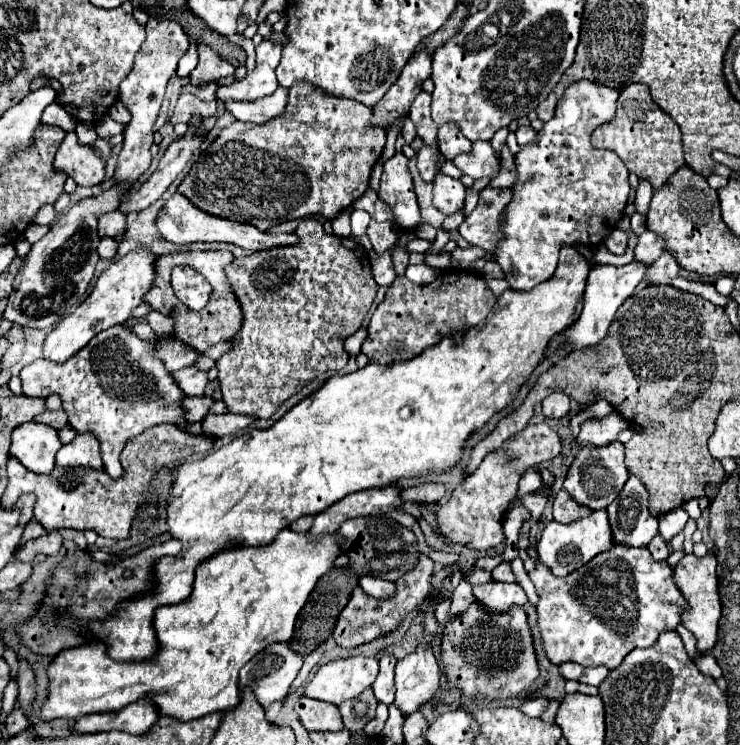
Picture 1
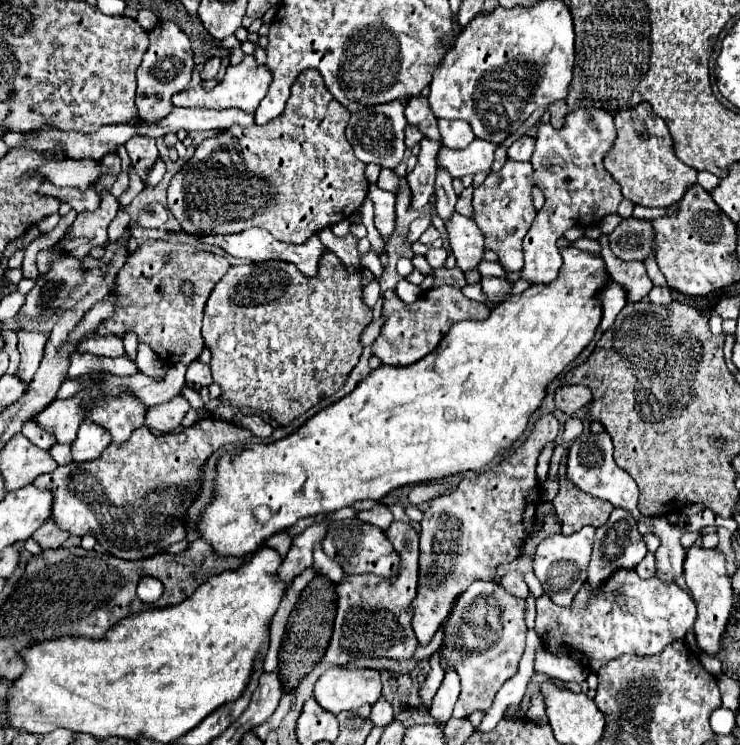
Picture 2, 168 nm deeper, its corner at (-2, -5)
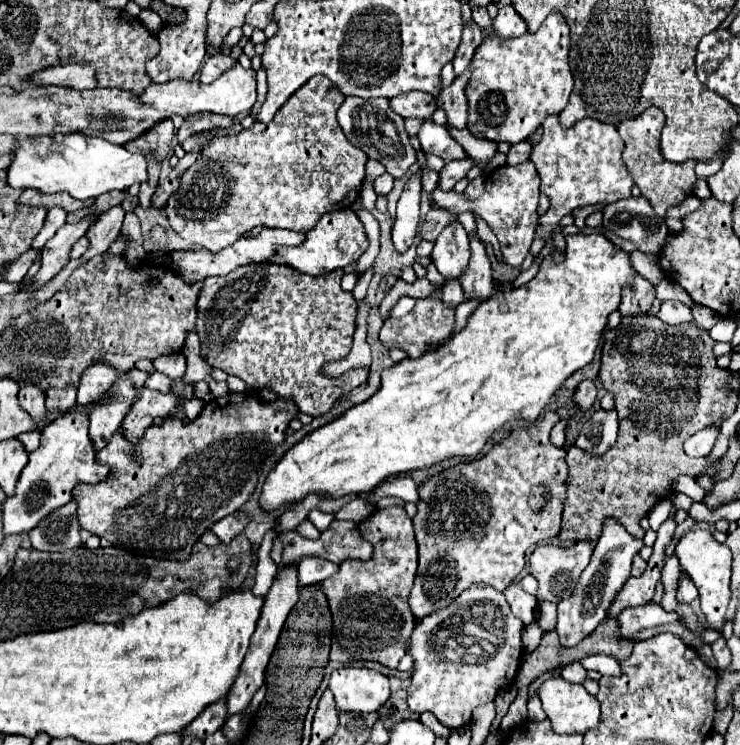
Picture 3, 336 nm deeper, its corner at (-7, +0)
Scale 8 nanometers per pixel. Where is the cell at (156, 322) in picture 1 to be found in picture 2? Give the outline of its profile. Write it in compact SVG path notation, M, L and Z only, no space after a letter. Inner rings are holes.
M88 335L80 345L78 353L94 353L102 357L122 357L122 339L118 337L94 337Z

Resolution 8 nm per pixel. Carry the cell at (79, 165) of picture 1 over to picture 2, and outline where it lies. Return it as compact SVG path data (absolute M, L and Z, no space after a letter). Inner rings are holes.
M44 181L38 189L38 195L42 197L56 197L60 199L62 203L68 203L76 213L80 211L94 211L98 205L100 205L100 199L98 199L98 193L96 189L88 189L86 193L78 191L78 189L72 189L72 187L54 187L52 183Z

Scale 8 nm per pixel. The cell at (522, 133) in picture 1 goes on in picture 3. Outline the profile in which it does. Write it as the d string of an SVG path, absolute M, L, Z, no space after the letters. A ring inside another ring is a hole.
M523 140L523 142L517 142L515 146L511 146L511 150L507 152L507 164L521 164L521 162L527 162L529 160L529 156L531 156L531 150L533 150L533 146L527 142L527 140Z

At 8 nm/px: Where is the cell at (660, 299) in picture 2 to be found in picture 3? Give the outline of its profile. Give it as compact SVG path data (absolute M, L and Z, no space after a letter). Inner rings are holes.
M663 302L661 308L659 308L659 314L657 314L663 322L667 324L687 324L693 320L691 316L691 308L687 308L685 304L681 302Z

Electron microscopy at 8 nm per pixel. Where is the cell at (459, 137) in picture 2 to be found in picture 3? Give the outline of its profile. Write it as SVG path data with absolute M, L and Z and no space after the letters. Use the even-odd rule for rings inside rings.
M467 68L461 76L455 78L455 82L449 88L443 88L439 94L439 108L447 114L447 128L463 130L467 128L467 98L463 98L463 90L467 86L467 78L471 78L471 68Z

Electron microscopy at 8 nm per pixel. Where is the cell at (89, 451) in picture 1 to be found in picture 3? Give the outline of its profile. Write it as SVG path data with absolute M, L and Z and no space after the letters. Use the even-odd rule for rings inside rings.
M127 376L115 382L115 388L111 388L111 392L115 398L103 398L89 416L89 438L95 450L103 450L107 446L111 434L121 426L127 410L133 404L135 388Z

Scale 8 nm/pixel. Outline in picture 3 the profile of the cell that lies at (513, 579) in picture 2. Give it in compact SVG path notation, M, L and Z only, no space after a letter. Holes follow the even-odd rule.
M513 582L505 592L505 598L511 606L511 612L523 622L529 624L535 620L535 608L537 608L537 598L527 594L521 586L521 582Z

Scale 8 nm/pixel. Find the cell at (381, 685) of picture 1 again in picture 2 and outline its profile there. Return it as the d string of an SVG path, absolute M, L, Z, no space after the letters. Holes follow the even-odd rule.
M380 697L380 699L372 705L370 721L374 723L374 727L386 727L386 725L390 725L390 721L394 721L392 705L390 705L384 697Z

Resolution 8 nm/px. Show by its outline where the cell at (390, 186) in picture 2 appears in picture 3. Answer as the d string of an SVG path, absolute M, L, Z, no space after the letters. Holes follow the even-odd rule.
M385 172L375 180L375 192L377 194L389 194L391 190L393 190L393 176Z

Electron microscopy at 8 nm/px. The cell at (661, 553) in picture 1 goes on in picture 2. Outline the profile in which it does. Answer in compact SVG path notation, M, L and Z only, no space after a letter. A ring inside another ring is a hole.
M648 553L648 555L642 559L642 563L636 565L636 571L638 571L638 575L640 575L642 579L654 577L654 573L656 573L656 561L654 561L654 555Z

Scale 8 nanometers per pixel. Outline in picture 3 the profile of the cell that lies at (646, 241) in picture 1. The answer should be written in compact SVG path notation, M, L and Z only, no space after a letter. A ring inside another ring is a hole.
M635 274L633 284L625 286L623 292L621 292L619 312L623 316L625 314L647 312L653 302L655 302L655 288L653 288L653 284L647 278L643 278L641 274Z

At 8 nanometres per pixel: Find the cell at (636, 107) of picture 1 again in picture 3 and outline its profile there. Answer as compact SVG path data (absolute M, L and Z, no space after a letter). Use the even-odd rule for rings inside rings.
M651 106L645 112L641 112L639 116L625 120L619 124L619 134L625 142L625 150L623 150L623 164L629 170L629 174L633 176L633 182L639 186L641 196L647 198L651 202L651 206L655 208L655 212L663 218L669 206L675 206L679 202L683 202L687 196L693 194L697 176L695 176L695 162L693 160L685 160L685 162L669 162L663 158L661 154L661 146L659 146L659 136L661 136L661 128L665 126L665 114Z

